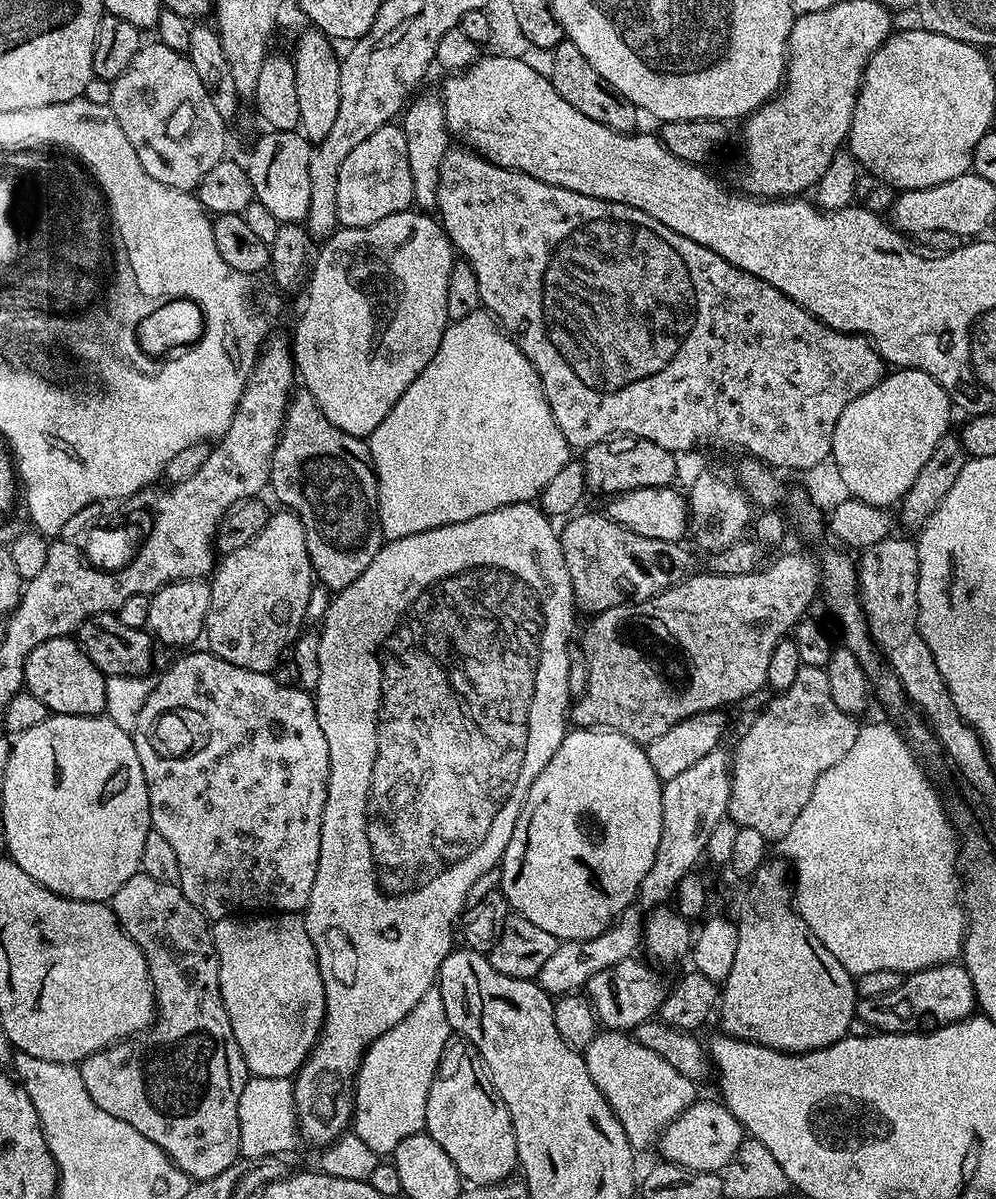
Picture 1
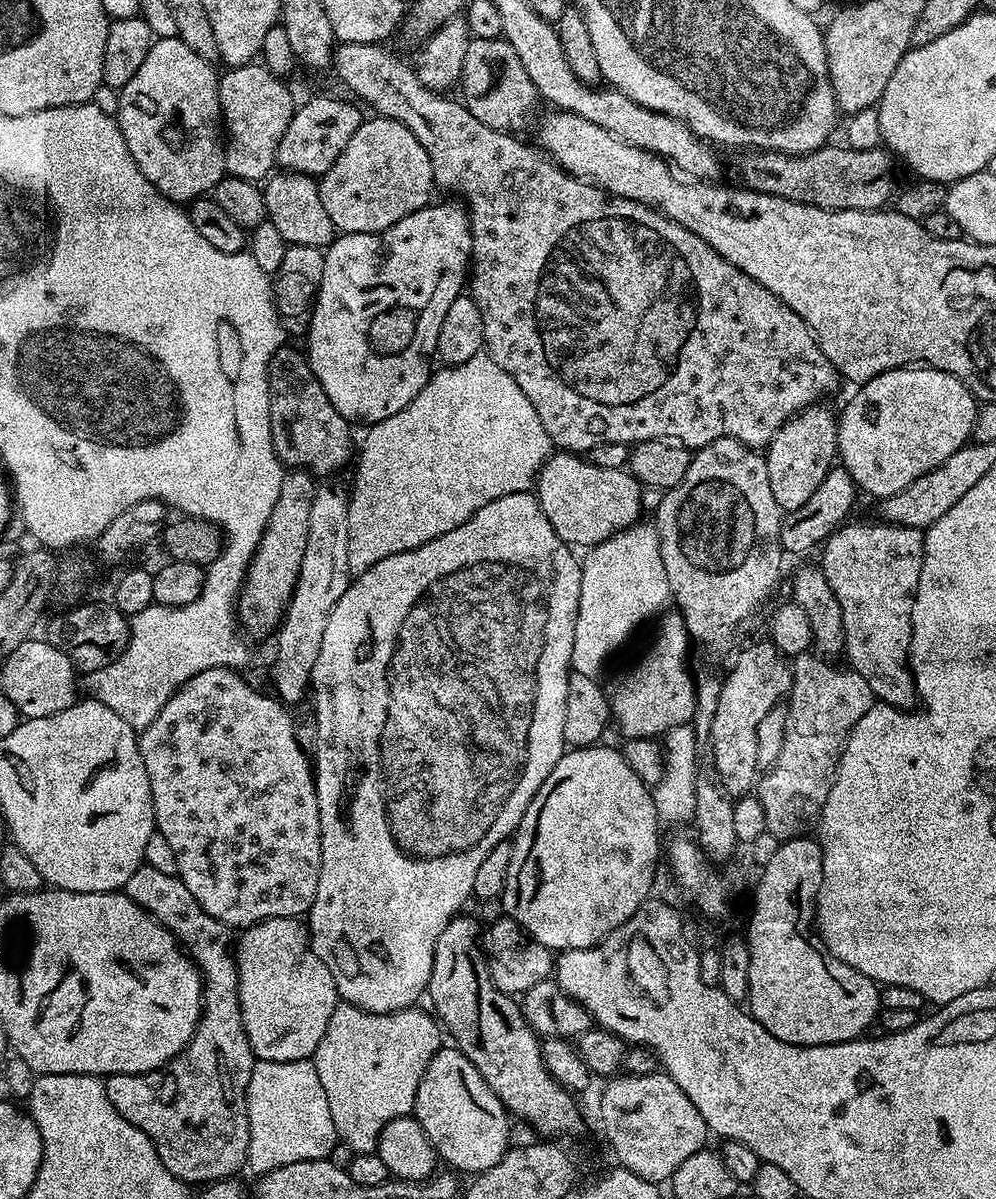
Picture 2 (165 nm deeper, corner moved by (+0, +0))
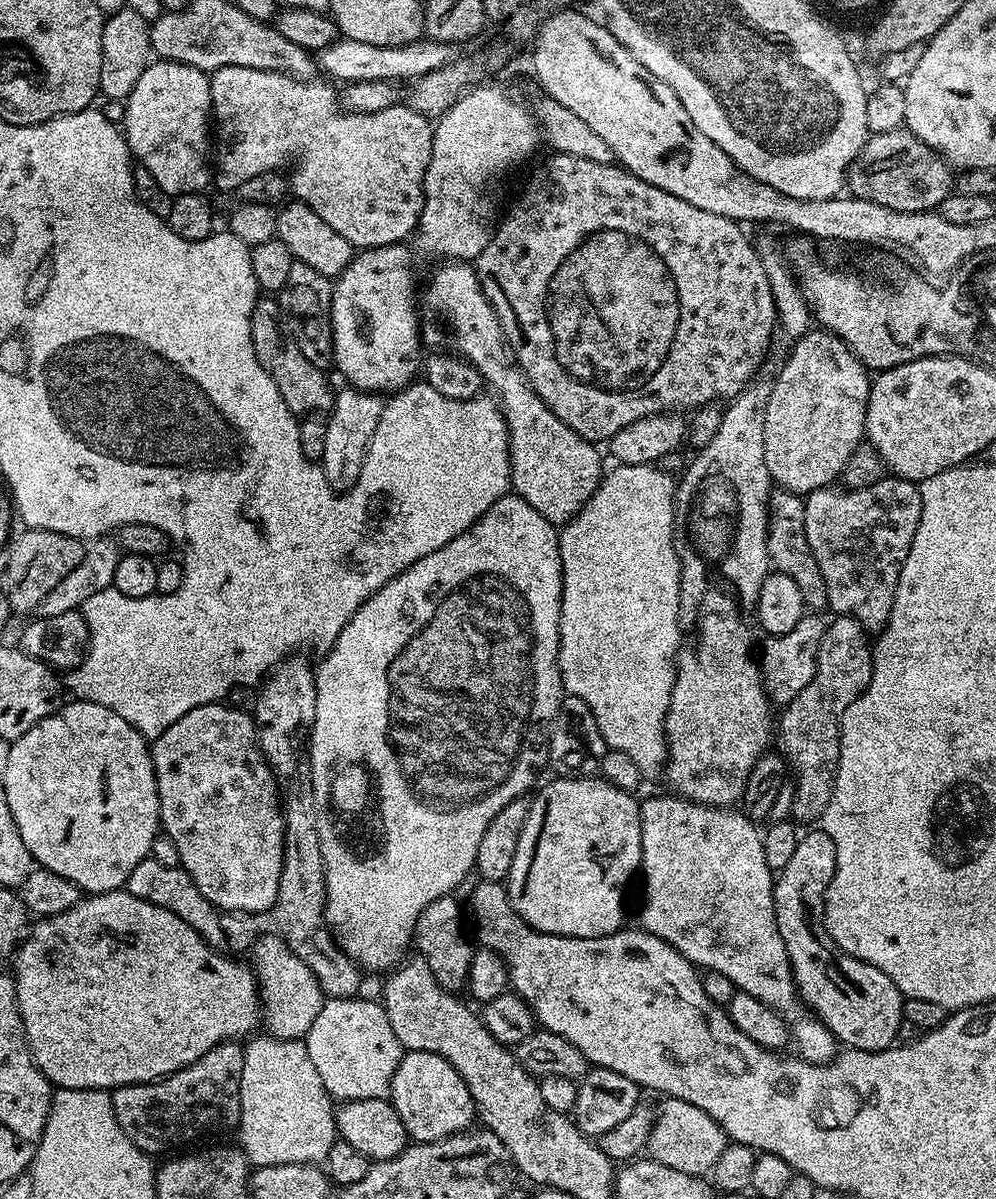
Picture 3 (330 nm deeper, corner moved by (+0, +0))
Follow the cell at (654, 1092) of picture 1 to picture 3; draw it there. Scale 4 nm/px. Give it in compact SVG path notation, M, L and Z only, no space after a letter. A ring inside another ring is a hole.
M671 1098L663 1102L664 1109L655 1113L648 1135L647 1155L662 1166L670 1166L670 1170L682 1170L682 1174L704 1176L711 1173L722 1150L730 1143L718 1122L714 1122L714 1118L706 1114L706 1110L698 1110L698 1106L690 1102Z

